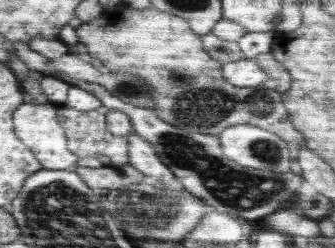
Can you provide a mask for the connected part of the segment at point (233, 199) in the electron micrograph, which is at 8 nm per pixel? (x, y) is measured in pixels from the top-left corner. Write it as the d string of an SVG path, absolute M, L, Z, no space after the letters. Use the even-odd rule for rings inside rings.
M73 79L73 81L69 81L69 84L92 93L107 110L116 109L126 113L134 131L149 143L151 149L155 151L156 157L159 157L160 163L167 166L173 175L178 177L182 188L201 200L205 199L204 202L215 207L217 212L229 213L233 217L258 222L270 213L286 207L288 201L293 200L295 192L303 184L303 177L291 170L284 174L276 174L266 169L253 169L233 163L231 159L222 155L218 135L215 133L205 135L175 128L158 119L154 110L145 110L123 103L119 97L97 83L85 83ZM193 141L195 141L195 145L193 145ZM235 173L237 173L237 179L235 179Z

